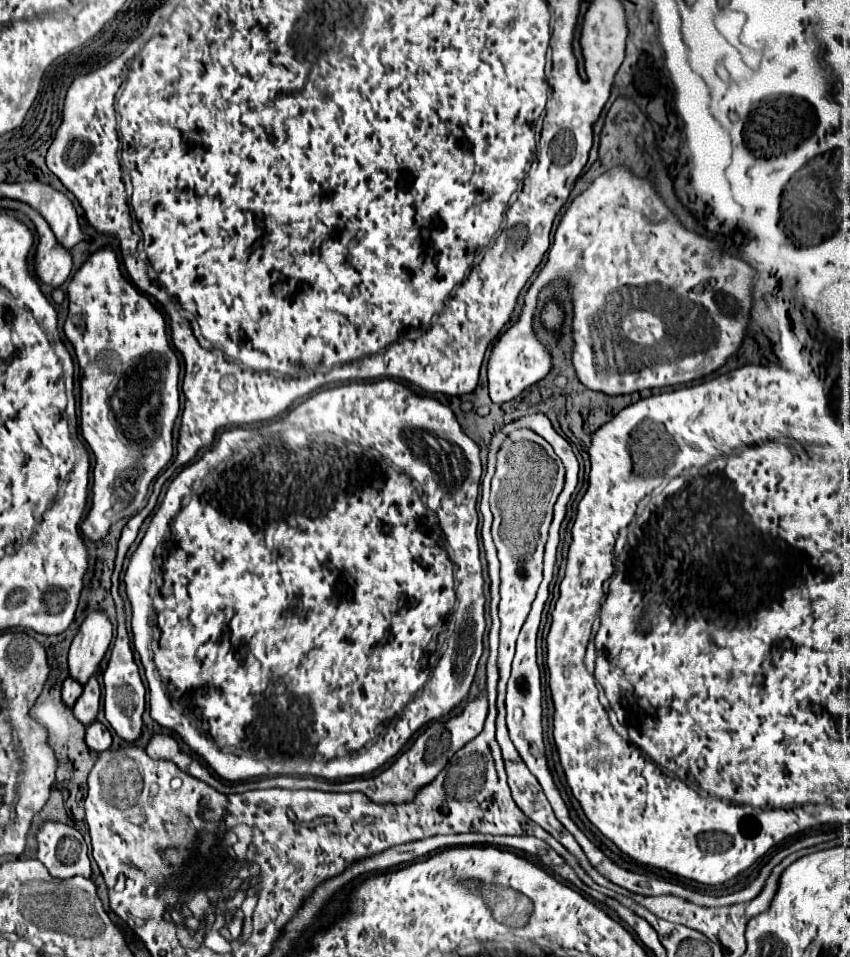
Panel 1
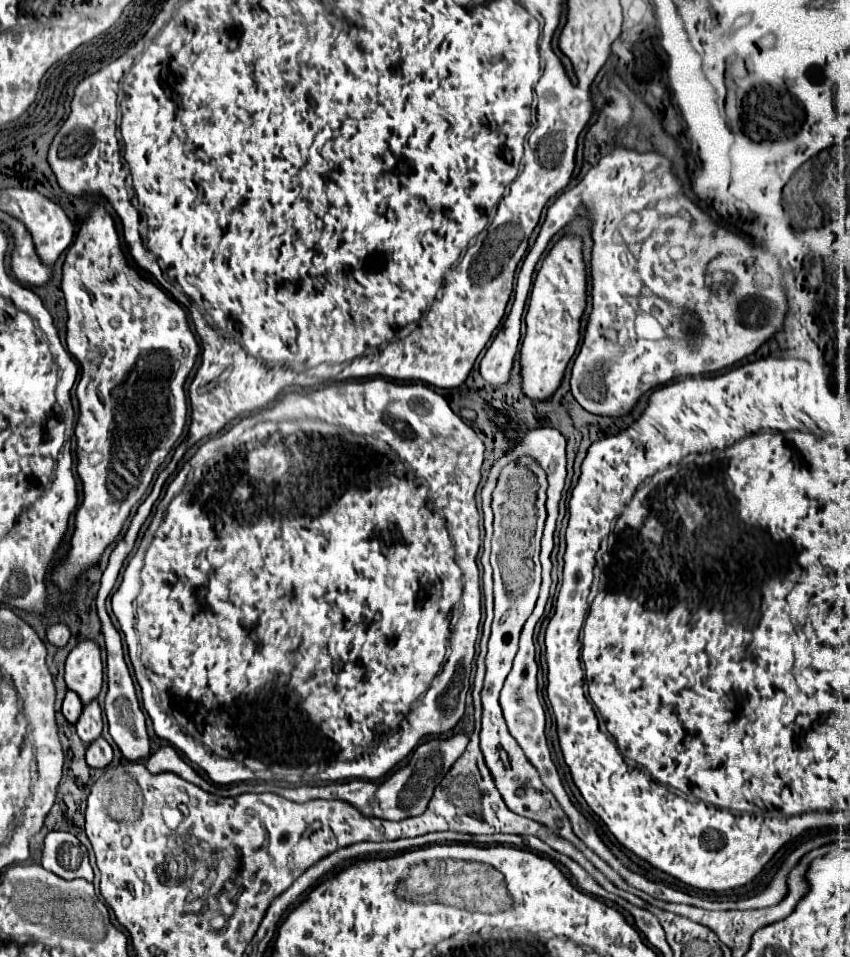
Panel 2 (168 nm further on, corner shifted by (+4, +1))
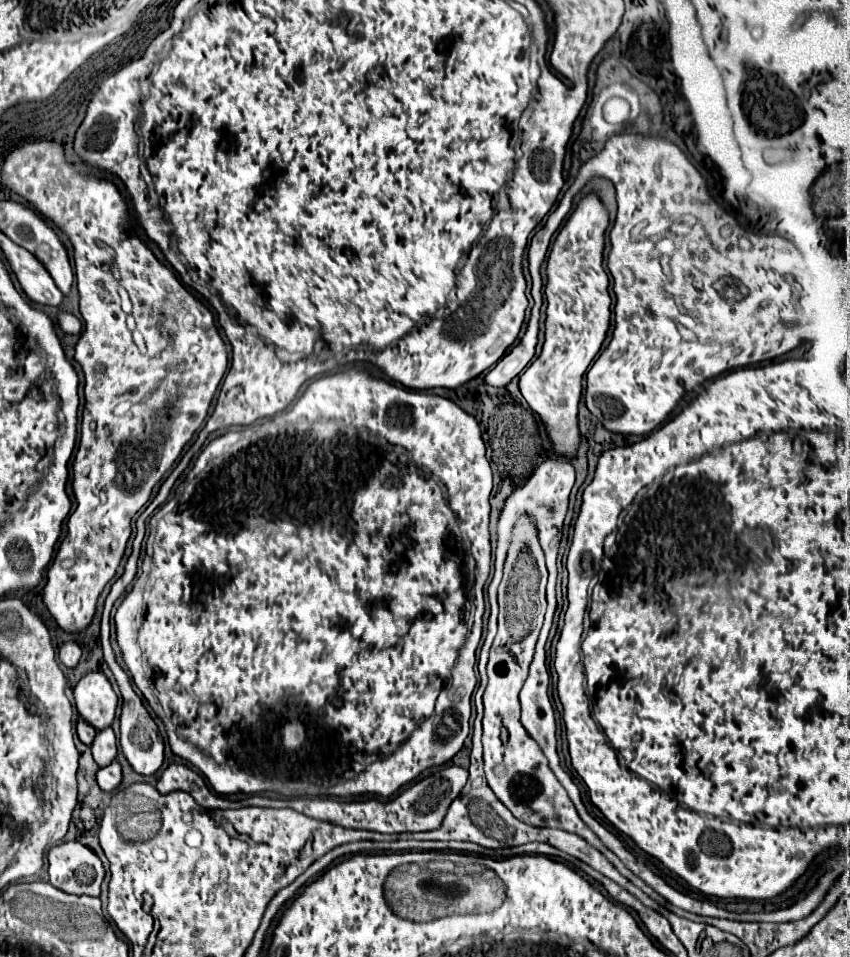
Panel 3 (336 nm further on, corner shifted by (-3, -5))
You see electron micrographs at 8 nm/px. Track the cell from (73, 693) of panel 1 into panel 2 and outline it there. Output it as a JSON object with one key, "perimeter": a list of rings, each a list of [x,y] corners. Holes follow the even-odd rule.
{"perimeter":[[[67,692],[65,694],[65,700],[63,700],[63,708],[61,708],[61,712],[63,712],[63,716],[67,718],[67,722],[71,722],[71,724],[75,724],[77,720],[79,720],[79,716],[81,716],[81,710],[83,710],[83,704],[79,702],[79,696],[75,694],[75,692]]]}

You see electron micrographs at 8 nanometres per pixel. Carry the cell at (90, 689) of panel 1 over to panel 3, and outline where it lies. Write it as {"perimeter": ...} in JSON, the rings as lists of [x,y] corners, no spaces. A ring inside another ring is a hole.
{"perimeter":[[[104,728],[102,732],[96,732],[92,742],[92,756],[98,762],[98,766],[106,766],[116,758],[116,738],[112,728]]]}

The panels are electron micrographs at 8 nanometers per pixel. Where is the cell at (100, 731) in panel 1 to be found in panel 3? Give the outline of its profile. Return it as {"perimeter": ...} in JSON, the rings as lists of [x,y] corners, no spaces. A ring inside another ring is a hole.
{"perimeter":[[[118,760],[110,762],[106,768],[100,768],[96,772],[98,776],[98,786],[104,790],[104,792],[112,792],[118,788],[118,784],[122,782],[122,768],[118,764]]]}

